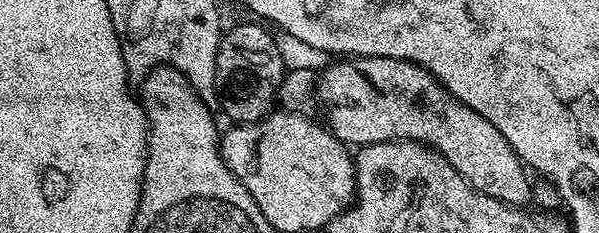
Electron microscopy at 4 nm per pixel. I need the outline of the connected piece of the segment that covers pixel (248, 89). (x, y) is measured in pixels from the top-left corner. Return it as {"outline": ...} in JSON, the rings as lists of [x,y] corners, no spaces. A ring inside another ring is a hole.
{"outline":[[[260,22],[241,23],[221,36],[215,61],[215,81],[219,111],[234,124],[257,123],[274,110],[277,89],[287,68],[279,57],[274,32]],[[269,31],[270,32],[269,32]],[[274,103],[274,104],[273,104]]]}

